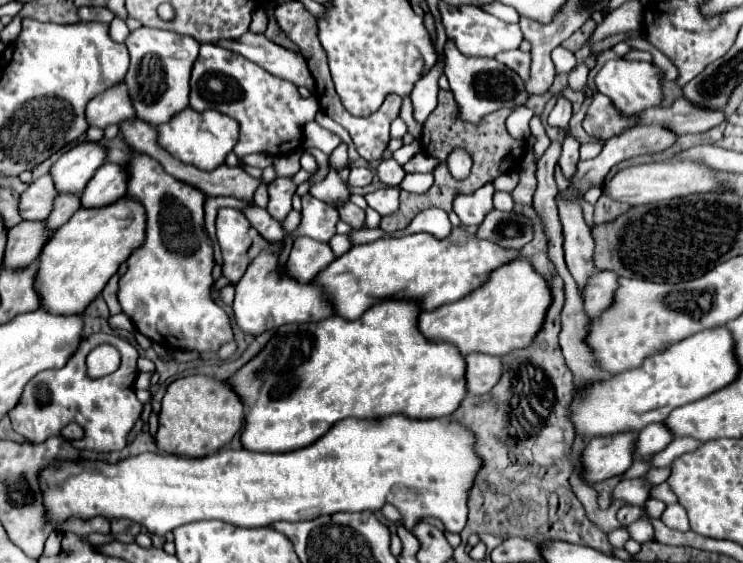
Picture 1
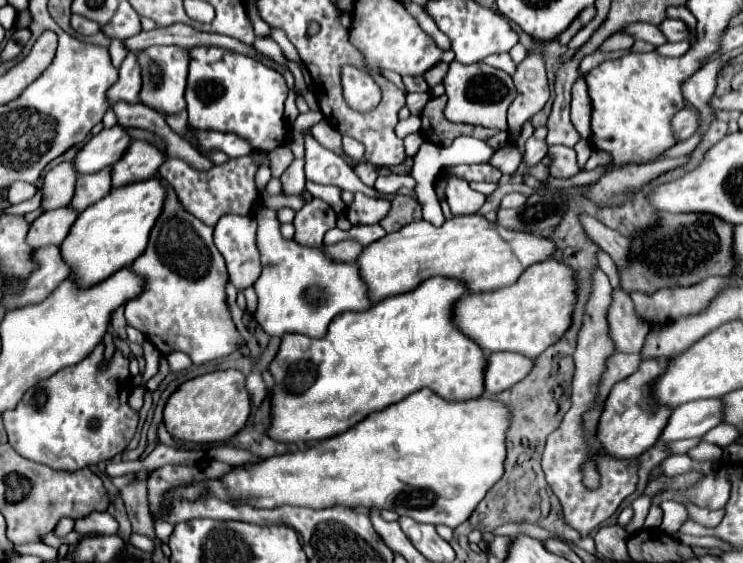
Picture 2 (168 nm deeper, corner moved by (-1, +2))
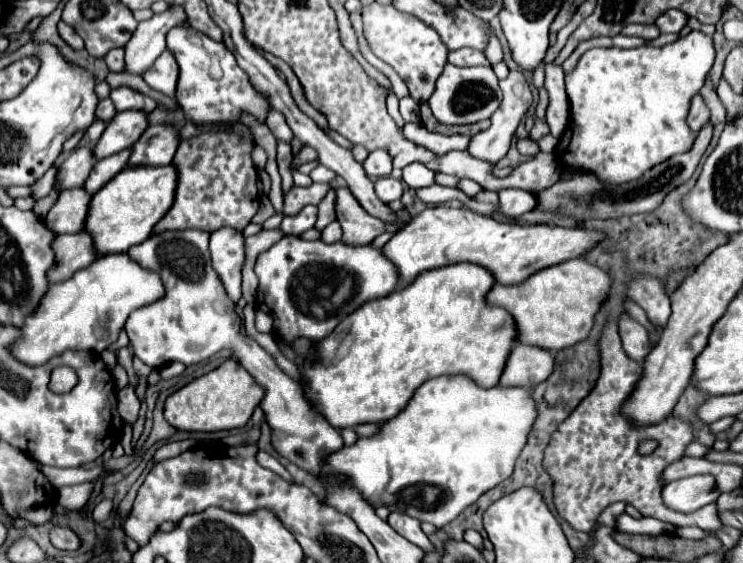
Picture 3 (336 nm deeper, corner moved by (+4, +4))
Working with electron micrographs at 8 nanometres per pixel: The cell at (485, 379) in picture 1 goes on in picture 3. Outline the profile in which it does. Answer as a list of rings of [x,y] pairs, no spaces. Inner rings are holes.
[[[519,343],[511,351],[511,357],[501,375],[499,385],[533,387],[535,383],[543,383],[543,379],[551,375],[553,365],[555,365],[555,355],[551,351]]]

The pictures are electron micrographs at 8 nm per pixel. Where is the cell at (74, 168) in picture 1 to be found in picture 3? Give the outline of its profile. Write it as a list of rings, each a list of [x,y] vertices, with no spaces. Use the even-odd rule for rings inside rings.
[[[143,111],[117,113],[115,119],[111,119],[107,123],[103,137],[95,145],[95,151],[93,151],[95,157],[103,159],[103,157],[115,155],[123,149],[129,149],[131,143],[135,143],[135,139],[139,139],[139,135],[143,135],[143,131],[147,127],[149,127],[149,119],[147,119],[147,115],[143,115]]]

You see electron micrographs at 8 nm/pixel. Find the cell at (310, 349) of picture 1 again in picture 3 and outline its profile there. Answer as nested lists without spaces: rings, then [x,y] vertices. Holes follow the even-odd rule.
[[[455,263],[455,267],[427,271],[419,275],[415,283],[395,289],[387,297],[367,301],[335,327],[331,335],[335,339],[327,337],[321,341],[315,355],[321,361],[315,359],[303,367],[307,377],[307,399],[335,429],[341,429],[359,423],[389,421],[407,407],[417,387],[439,375],[465,373],[481,387],[495,387],[517,341],[517,327],[505,309],[487,303],[487,293],[493,285],[495,279],[491,279],[491,271],[485,267],[475,267],[475,263]]]

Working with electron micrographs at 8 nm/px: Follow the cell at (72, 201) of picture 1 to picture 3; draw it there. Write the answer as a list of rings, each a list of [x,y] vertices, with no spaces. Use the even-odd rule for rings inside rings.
[[[125,149],[121,153],[109,155],[101,161],[95,161],[95,167],[89,175],[89,179],[85,181],[85,189],[87,193],[95,195],[95,191],[99,191],[105,183],[109,183],[119,171],[123,171],[127,167],[127,155],[131,155],[131,149]]]

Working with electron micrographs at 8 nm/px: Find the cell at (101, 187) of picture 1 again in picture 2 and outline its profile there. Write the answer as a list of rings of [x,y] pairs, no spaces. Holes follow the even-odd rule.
[[[132,141],[120,161],[112,165],[112,189],[154,177],[164,161],[164,153],[146,141]]]

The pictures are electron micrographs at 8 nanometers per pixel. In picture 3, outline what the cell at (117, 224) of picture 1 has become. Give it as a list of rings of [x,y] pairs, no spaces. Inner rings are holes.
[[[173,163],[167,167],[125,167],[99,193],[95,193],[87,217],[87,231],[93,235],[97,253],[125,253],[131,245],[143,243],[157,221],[171,209],[177,177]]]

